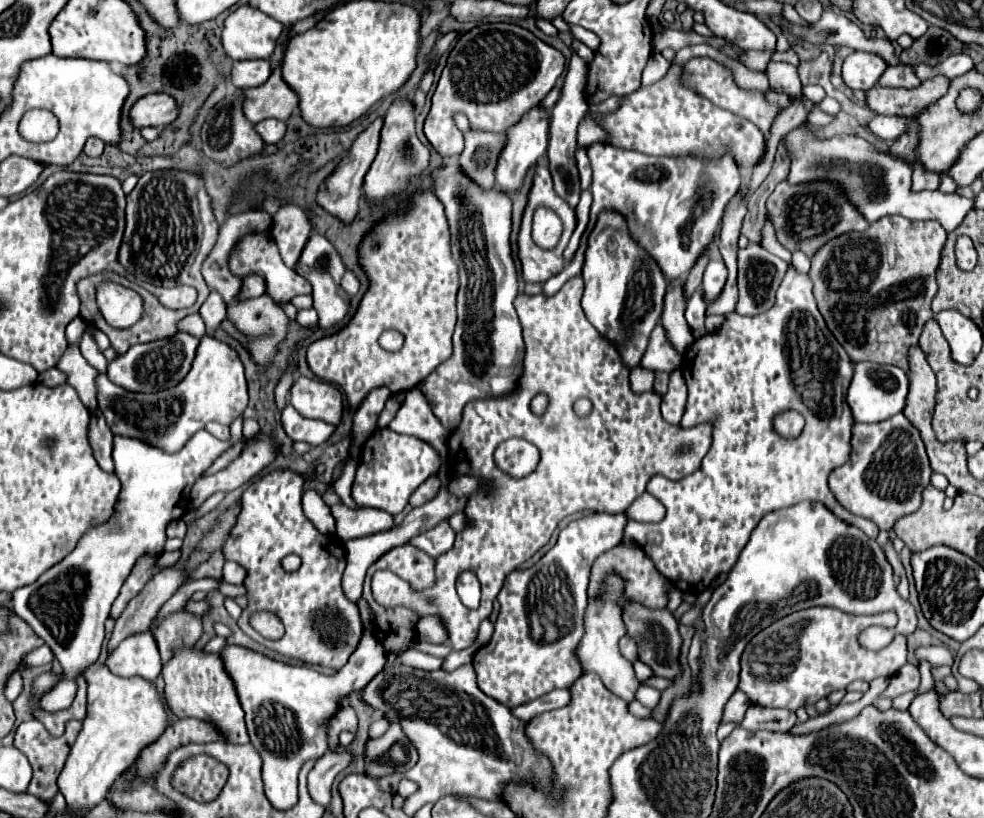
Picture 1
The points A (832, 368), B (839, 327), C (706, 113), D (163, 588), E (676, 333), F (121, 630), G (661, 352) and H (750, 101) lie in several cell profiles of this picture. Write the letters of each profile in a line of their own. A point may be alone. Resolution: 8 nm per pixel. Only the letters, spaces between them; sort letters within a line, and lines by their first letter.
A
B
C
D F
E
G
H

